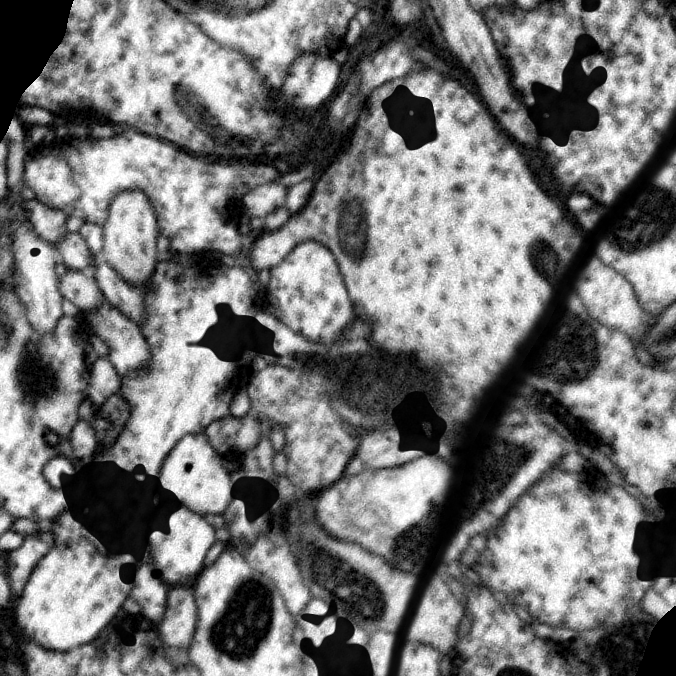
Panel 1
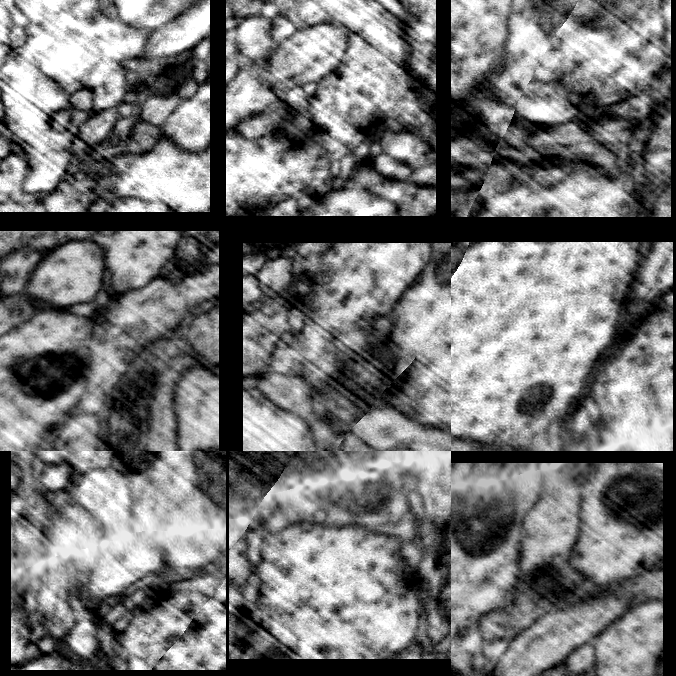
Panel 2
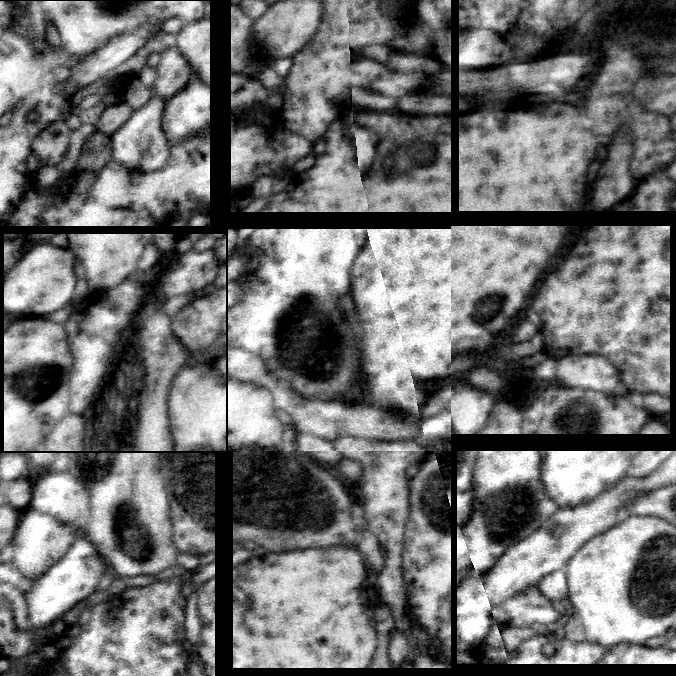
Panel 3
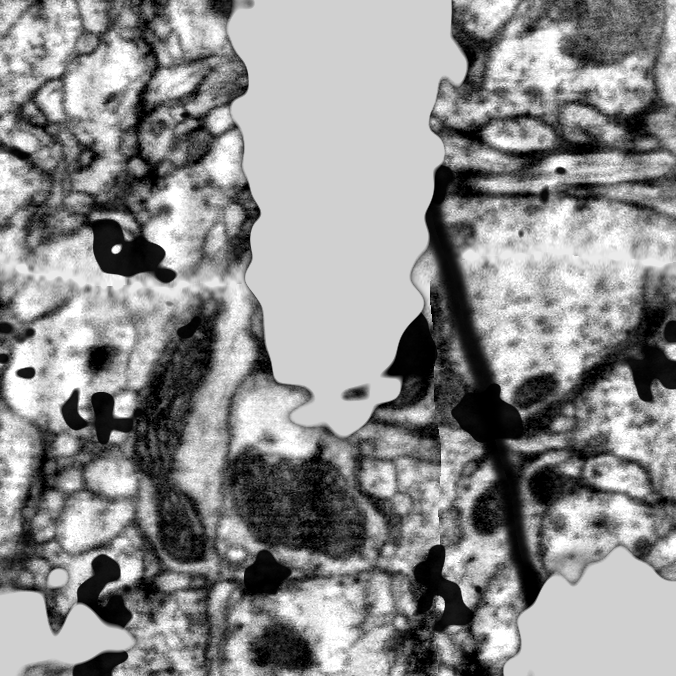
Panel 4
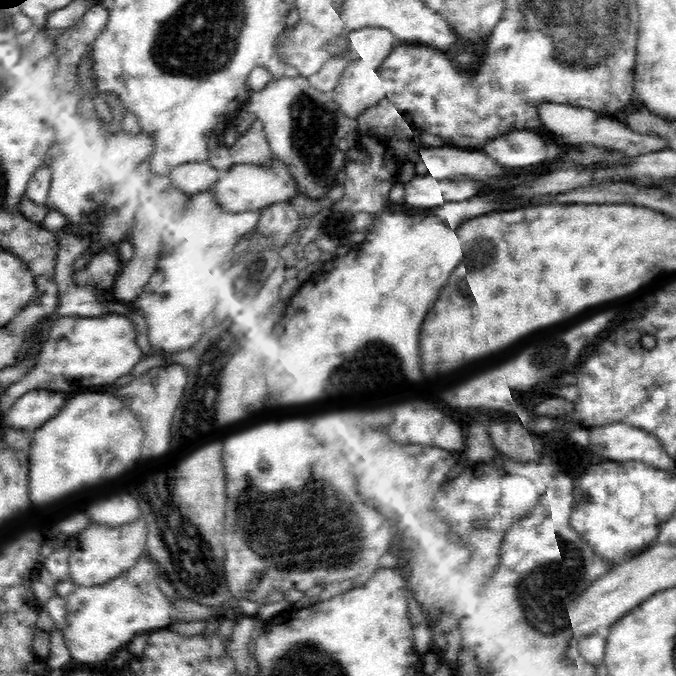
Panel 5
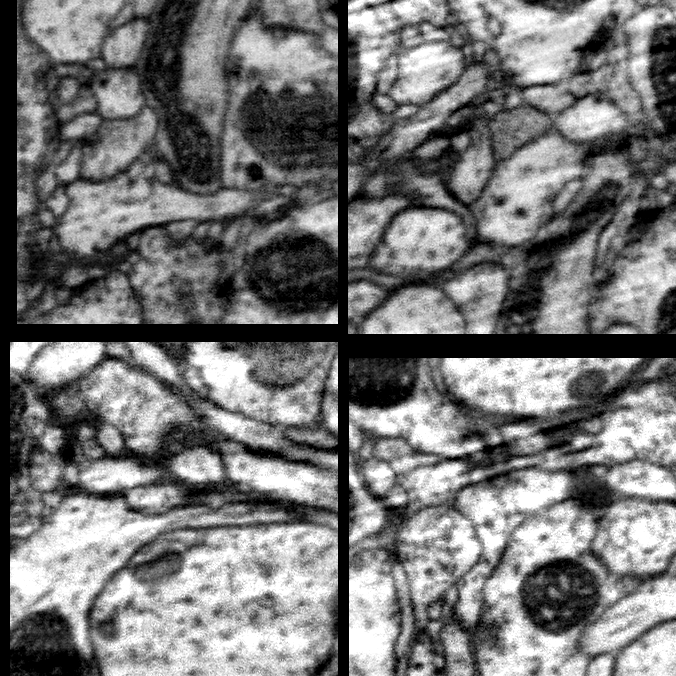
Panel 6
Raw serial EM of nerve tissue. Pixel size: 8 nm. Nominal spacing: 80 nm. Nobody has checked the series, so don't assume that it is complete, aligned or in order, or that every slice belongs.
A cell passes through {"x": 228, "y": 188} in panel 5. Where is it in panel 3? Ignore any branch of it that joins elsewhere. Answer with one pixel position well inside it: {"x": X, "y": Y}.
{"x": 197, "y": 106}

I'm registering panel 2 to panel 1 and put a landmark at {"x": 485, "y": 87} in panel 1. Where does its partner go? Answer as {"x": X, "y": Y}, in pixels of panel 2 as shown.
{"x": 641, "y": 275}

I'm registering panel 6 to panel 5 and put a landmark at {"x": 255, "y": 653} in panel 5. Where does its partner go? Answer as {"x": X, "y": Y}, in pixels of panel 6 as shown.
{"x": 247, "y": 247}

